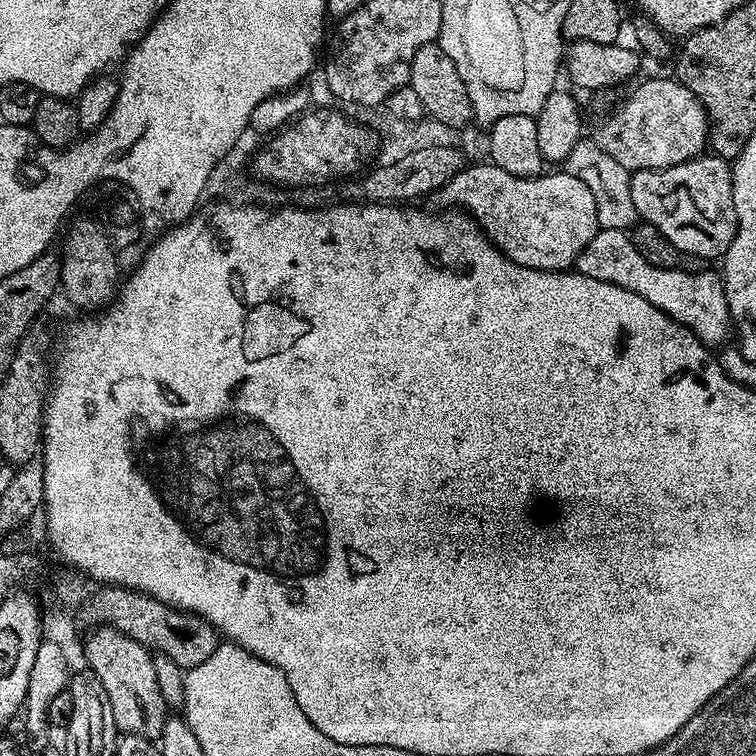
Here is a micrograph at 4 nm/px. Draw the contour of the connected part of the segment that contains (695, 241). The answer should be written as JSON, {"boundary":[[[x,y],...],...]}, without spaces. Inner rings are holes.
{"boundary":[[[701,154],[693,160],[678,162],[678,166],[643,168],[632,173],[630,198],[634,198],[636,215],[643,223],[656,226],[685,257],[697,256],[700,260],[719,261],[730,250],[736,233],[736,211],[732,189],[732,165],[715,154]]]}

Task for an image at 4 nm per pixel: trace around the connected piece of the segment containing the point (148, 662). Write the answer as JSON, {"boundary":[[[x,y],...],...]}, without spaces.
{"boundary":[[[96,626],[89,632],[92,633],[84,644],[87,667],[95,672],[102,682],[102,690],[106,690],[117,733],[140,734],[147,740],[159,741],[166,719],[166,705],[162,693],[158,690],[153,653],[113,628]]]}

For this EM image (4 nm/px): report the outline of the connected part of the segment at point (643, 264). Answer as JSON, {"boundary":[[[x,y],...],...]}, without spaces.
{"boundary":[[[600,228],[586,242],[586,250],[578,254],[575,271],[586,278],[598,278],[598,282],[610,282],[622,286],[622,290],[634,290],[642,294],[650,306],[658,306],[670,318],[684,324],[703,344],[723,345],[728,335],[733,335],[732,315],[726,302],[724,281],[712,272],[687,272],[684,266],[661,268],[646,261],[634,248],[631,235],[623,228]]]}

